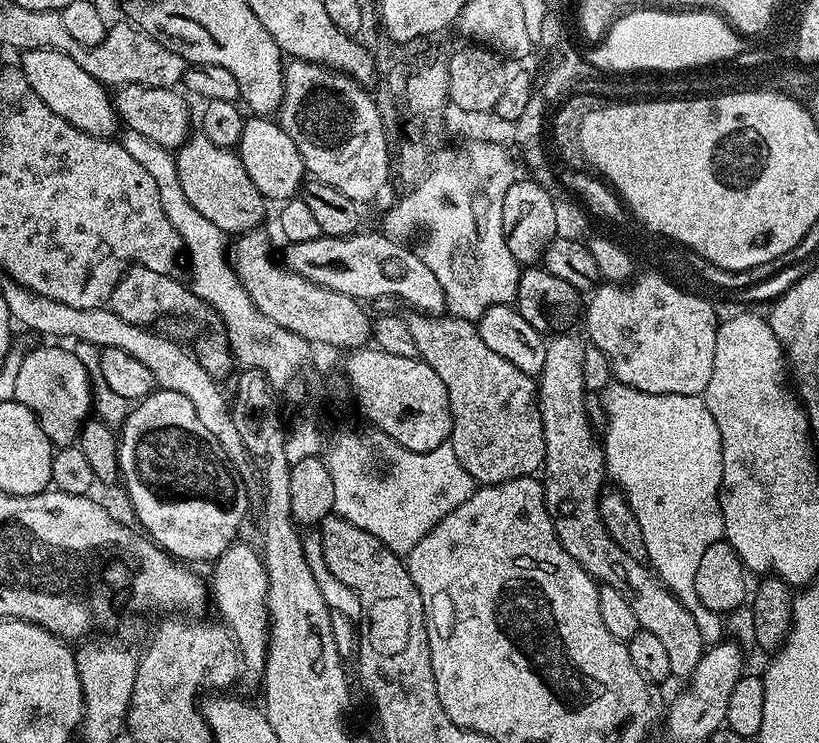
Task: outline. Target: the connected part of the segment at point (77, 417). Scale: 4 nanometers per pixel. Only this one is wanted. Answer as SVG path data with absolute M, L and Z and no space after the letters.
M64 348L25 351L22 366L18 366L12 399L38 417L46 438L56 448L75 445L80 439L84 421L89 419L91 412L88 411L92 408L92 384L88 381L88 368L74 353Z

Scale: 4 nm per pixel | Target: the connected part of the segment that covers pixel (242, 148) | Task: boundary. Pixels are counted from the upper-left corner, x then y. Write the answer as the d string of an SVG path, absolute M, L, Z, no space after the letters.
M248 118L244 121L238 155L250 182L258 186L265 201L283 202L291 200L301 191L306 180L306 171L297 146L290 140L290 135L272 118Z

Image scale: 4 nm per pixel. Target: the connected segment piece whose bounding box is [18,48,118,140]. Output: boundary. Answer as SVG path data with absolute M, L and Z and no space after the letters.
M49 48L30 50L24 52L21 57L18 66L26 74L26 82L30 82L30 90L34 90L34 94L38 94L38 98L42 98L42 102L46 102L46 106L50 106L50 110L58 114L58 118L66 118L70 126L96 136L100 140L117 135L116 107L109 89L94 78L90 78L90 74L86 74L86 70L82 70L82 66L74 62L74 58L66 58L66 54Z

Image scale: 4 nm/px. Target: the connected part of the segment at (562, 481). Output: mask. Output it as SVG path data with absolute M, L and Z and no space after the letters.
M556 334L548 340L546 362L538 377L538 403L542 430L546 438L546 454L542 469L544 501L562 550L590 574L597 585L618 590L634 610L641 629L655 634L666 645L672 676L692 675L706 651L706 638L700 633L696 616L668 591L643 563L633 560L603 525L599 502L606 485L604 449L592 433L588 417L588 400L582 382L582 354L585 341L569 334Z

